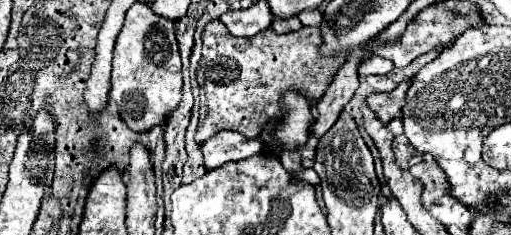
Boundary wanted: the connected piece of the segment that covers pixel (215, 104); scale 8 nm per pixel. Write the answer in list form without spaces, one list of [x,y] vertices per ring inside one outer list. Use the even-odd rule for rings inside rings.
[[[215,19],[203,31],[203,57],[197,67],[197,83],[199,83],[199,99],[201,99],[201,115],[199,127],[195,133],[197,145],[203,145],[219,131],[237,131],[245,137],[259,137],[263,125],[279,115],[279,89],[303,89],[311,103],[315,105],[327,85],[331,85],[335,71],[345,63],[347,57],[335,57],[335,61],[319,61],[319,45],[323,45],[323,37],[319,37],[319,27],[301,27],[295,33],[277,35],[273,29],[263,29],[255,37],[239,39],[227,33],[227,27]]]

